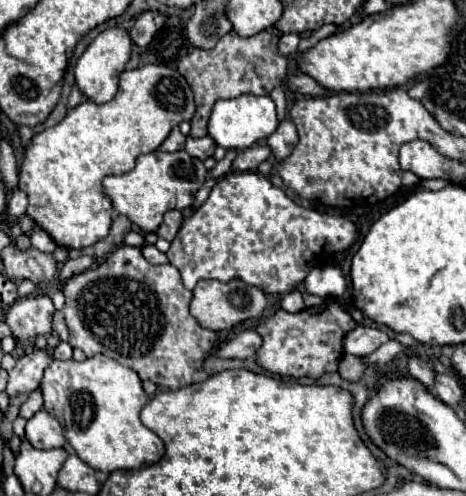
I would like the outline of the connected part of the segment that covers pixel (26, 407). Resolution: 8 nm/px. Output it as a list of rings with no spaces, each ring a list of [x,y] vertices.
[[[37,386],[37,388],[29,394],[27,402],[21,406],[21,412],[19,412],[19,414],[29,420],[35,412],[41,410],[41,406],[43,406],[43,392],[41,392],[41,386]]]

